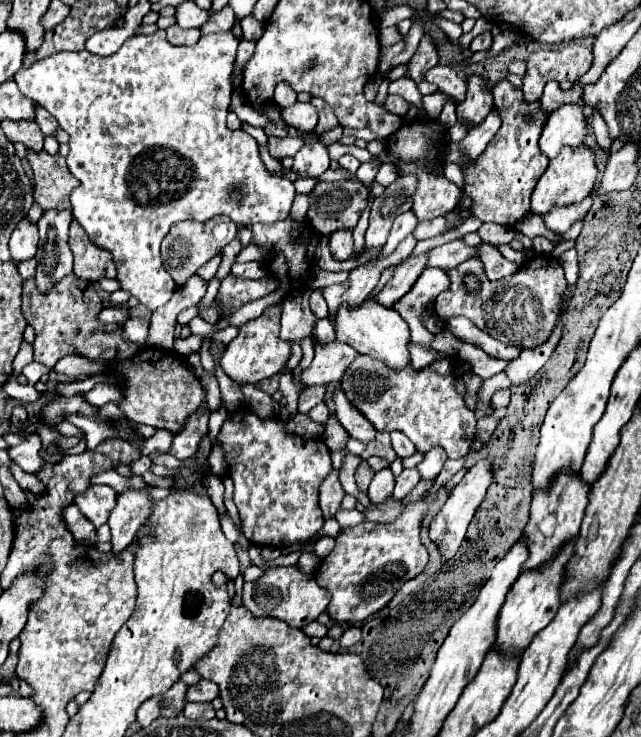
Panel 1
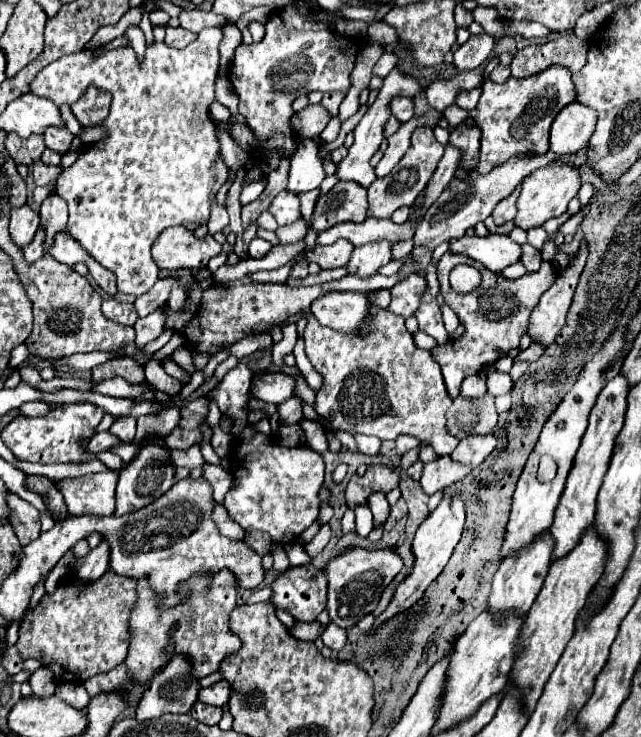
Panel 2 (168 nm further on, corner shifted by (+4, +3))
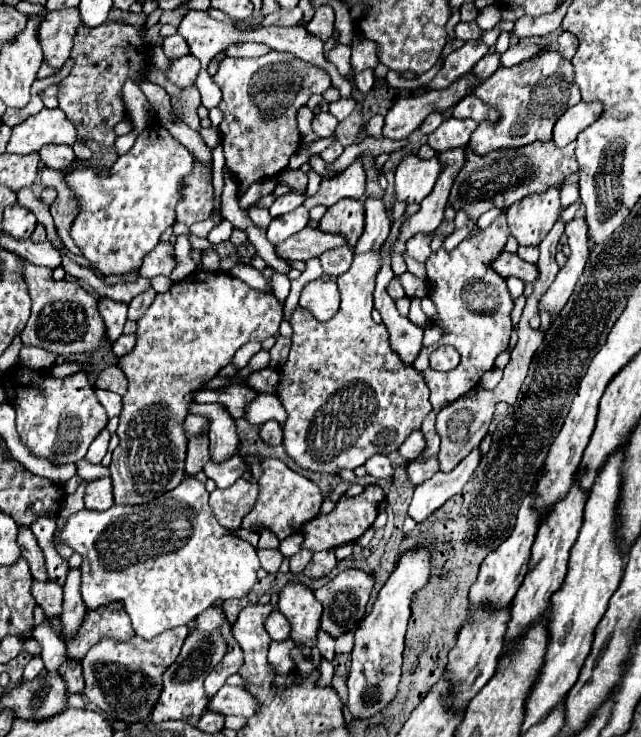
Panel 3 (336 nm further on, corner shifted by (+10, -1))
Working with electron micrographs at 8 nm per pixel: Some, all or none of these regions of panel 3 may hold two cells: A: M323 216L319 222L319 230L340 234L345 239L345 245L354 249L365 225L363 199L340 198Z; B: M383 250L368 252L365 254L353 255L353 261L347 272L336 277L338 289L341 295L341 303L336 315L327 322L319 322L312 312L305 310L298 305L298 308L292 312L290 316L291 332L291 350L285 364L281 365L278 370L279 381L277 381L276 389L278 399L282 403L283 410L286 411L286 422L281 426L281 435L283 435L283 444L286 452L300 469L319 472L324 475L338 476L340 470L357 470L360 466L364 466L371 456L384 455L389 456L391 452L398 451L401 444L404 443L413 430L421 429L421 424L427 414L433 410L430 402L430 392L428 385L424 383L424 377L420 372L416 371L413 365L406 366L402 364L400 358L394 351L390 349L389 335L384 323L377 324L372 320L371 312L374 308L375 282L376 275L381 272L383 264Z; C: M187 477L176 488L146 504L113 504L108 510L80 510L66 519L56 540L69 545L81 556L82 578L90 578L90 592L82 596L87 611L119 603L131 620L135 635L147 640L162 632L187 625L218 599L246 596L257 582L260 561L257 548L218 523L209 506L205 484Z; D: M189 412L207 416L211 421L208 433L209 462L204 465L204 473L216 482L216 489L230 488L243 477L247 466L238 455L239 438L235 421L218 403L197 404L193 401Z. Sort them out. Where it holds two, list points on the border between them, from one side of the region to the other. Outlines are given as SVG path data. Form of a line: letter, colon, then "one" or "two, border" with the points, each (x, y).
A: one
B: one
C: one
D: two, border (237, 454), (221, 463), (209, 461)

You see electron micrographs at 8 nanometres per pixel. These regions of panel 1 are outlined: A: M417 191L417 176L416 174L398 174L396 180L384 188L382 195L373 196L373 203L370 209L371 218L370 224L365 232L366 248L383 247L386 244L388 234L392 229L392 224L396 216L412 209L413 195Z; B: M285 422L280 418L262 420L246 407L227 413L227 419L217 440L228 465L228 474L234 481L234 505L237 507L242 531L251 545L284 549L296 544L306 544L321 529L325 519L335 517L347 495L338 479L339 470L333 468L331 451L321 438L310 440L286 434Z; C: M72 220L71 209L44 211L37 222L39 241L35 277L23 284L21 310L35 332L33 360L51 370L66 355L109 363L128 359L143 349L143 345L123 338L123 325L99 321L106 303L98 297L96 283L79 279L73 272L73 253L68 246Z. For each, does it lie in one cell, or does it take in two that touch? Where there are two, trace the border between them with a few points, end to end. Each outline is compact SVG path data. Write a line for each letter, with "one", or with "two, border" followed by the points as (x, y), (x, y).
A: one
B: two, border (333, 469), (322, 479), (318, 487), (318, 506), (324, 519)
C: two, border (72, 272), (59, 279), (47, 290), (42, 290), (35, 284), (35, 277)

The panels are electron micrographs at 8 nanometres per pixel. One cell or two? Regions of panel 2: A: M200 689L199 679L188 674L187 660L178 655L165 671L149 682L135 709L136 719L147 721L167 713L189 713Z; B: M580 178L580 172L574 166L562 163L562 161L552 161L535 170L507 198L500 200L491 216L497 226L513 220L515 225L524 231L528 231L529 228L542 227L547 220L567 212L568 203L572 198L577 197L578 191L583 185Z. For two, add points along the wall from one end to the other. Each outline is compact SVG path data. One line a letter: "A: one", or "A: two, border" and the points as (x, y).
A: one
B: two, border (521, 185), (516, 203), (513, 221)

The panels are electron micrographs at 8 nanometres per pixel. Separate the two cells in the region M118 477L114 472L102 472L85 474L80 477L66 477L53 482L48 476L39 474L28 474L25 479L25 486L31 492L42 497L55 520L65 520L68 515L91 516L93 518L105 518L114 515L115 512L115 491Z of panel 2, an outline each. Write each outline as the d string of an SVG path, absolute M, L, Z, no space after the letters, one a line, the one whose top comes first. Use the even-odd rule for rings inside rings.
M109 471L85 474L80 477L66 477L59 480L57 488L60 489L60 493L66 501L69 515L91 516L93 518L105 518L114 515L118 477L114 472Z
M28 474L25 479L25 486L31 492L42 497L49 509L49 513L53 515L55 520L65 520L69 515L69 510L60 489L57 488L57 483L53 482L48 476L39 474Z

